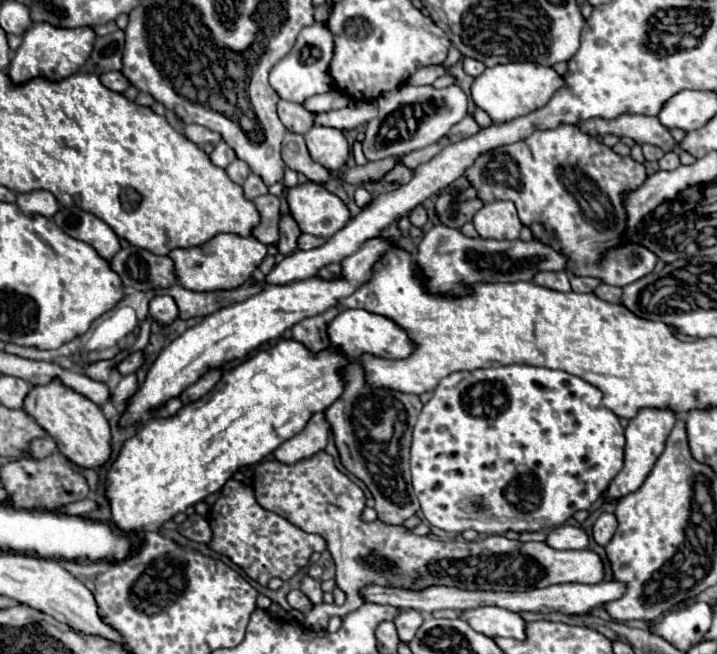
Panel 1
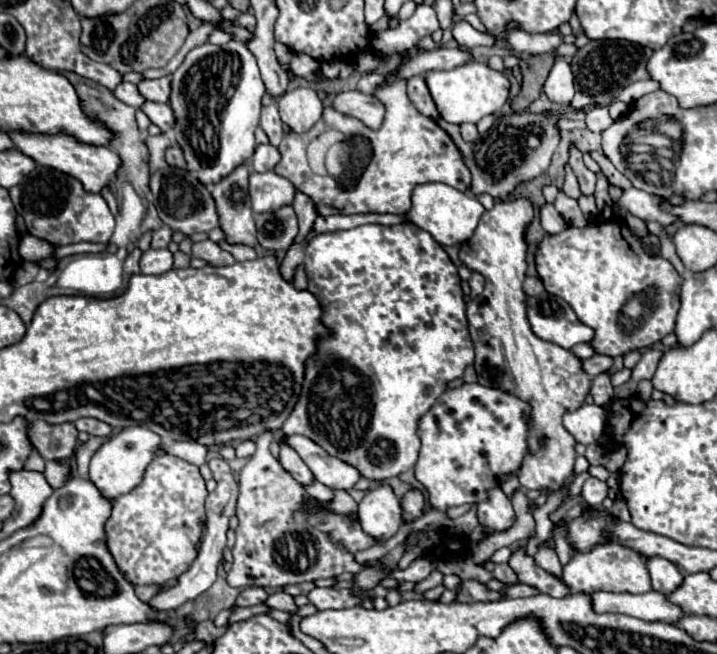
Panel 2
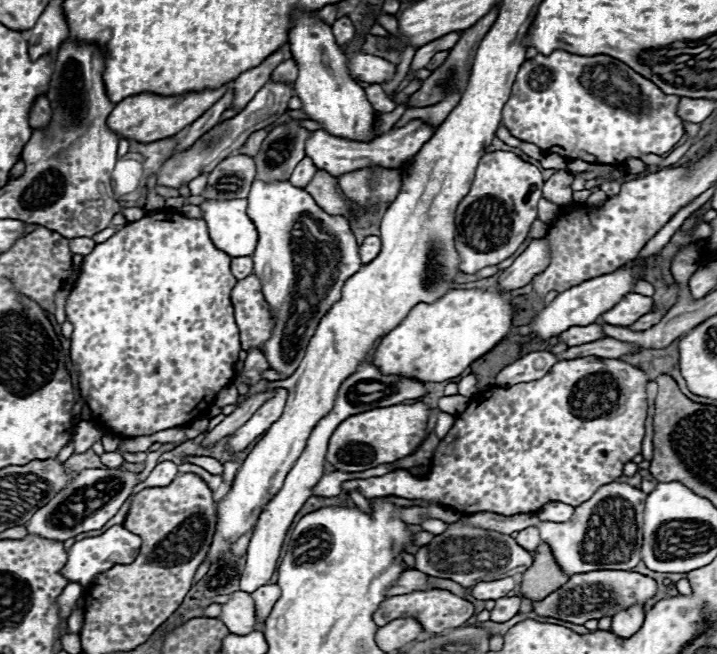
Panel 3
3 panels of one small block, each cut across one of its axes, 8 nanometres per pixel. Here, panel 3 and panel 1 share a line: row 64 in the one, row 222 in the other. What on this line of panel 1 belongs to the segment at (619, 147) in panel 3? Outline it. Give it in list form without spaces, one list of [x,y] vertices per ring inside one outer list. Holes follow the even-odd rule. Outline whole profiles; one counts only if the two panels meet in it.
[[[560,124],[554,130],[534,130],[528,138],[516,144],[482,154],[474,162],[474,166],[466,170],[466,178],[480,192],[482,202],[514,202],[518,218],[532,230],[532,236],[536,240],[558,248],[562,256],[570,256],[570,268],[566,268],[566,272],[570,274],[592,276],[606,284],[626,286],[650,274],[658,262],[658,256],[654,256],[654,252],[644,246],[636,246],[634,242],[628,244],[626,236],[622,236],[622,232],[626,232],[626,210],[622,208],[622,196],[626,196],[626,192],[634,192],[634,188],[644,184],[644,180],[648,178],[644,166],[634,162],[630,156],[618,156],[612,148],[580,132],[572,124]],[[602,248],[610,248],[610,256],[602,256]]]

